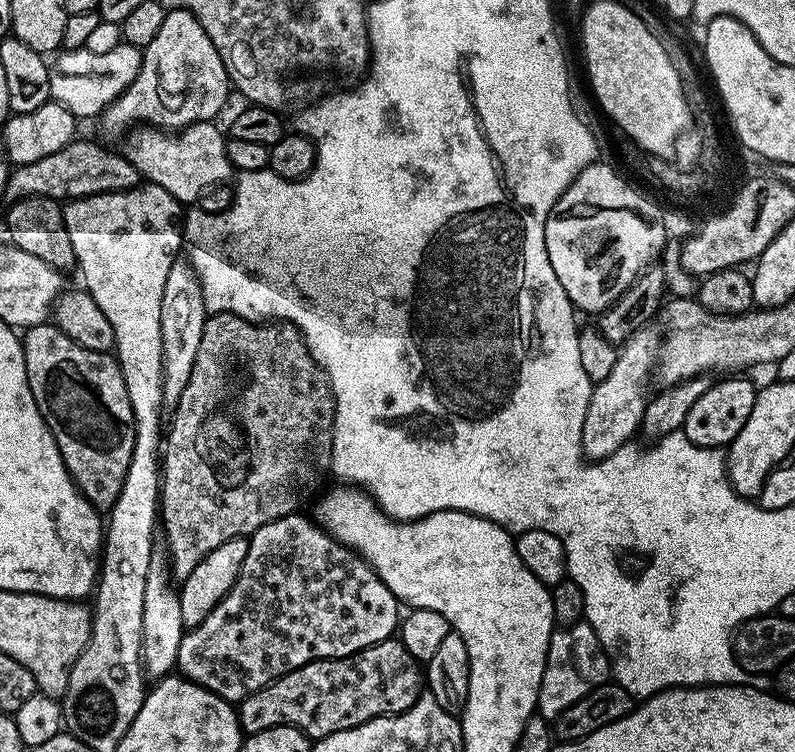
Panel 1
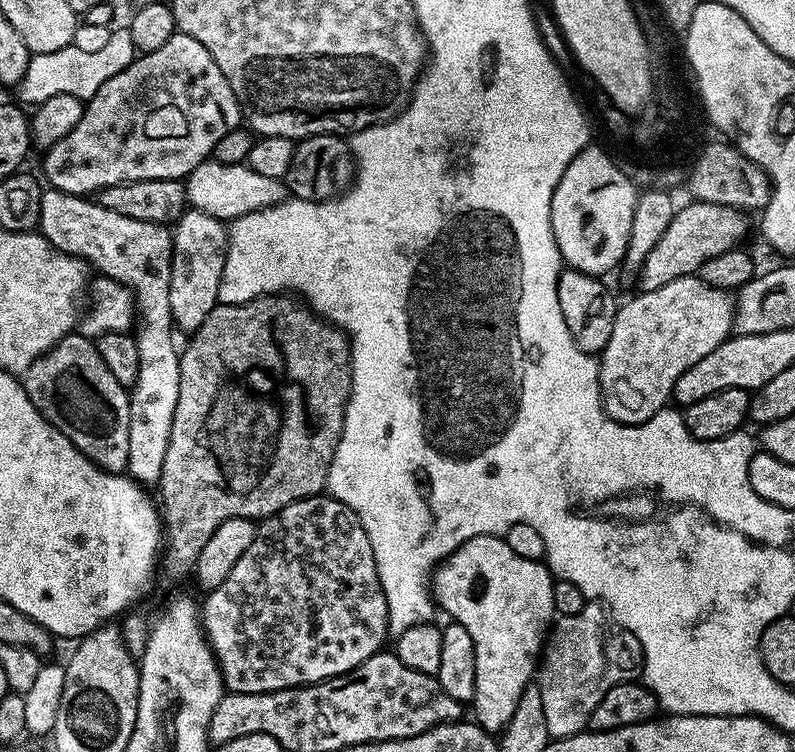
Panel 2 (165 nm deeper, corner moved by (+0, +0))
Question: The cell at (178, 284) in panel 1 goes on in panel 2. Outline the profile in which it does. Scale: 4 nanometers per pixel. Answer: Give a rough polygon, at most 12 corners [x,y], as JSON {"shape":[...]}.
{"shape":[[189,207],[172,233],[170,310],[185,334],[218,303],[225,221]]}

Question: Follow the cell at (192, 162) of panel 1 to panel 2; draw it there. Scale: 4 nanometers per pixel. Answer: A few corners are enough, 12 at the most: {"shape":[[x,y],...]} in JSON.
{"shape":[[203,160],[184,189],[225,222],[281,204],[283,180],[247,163]]}

